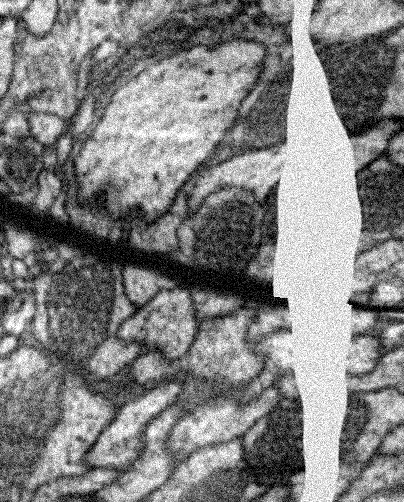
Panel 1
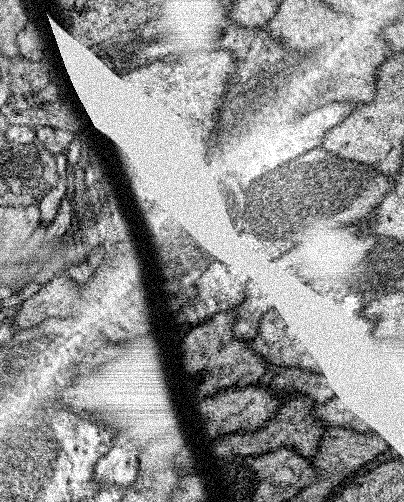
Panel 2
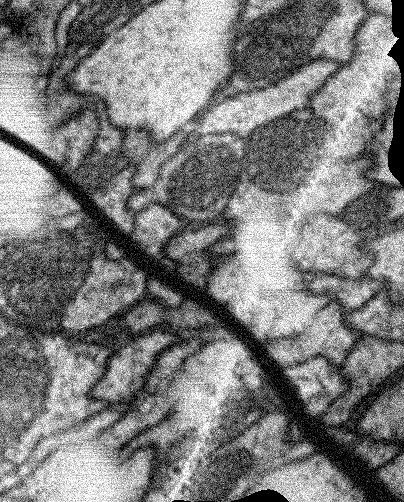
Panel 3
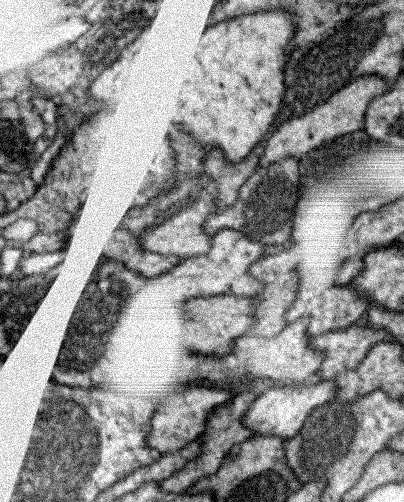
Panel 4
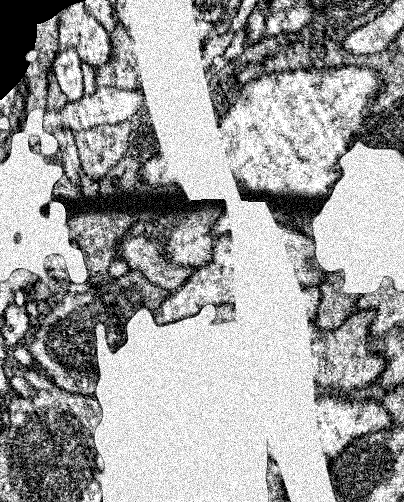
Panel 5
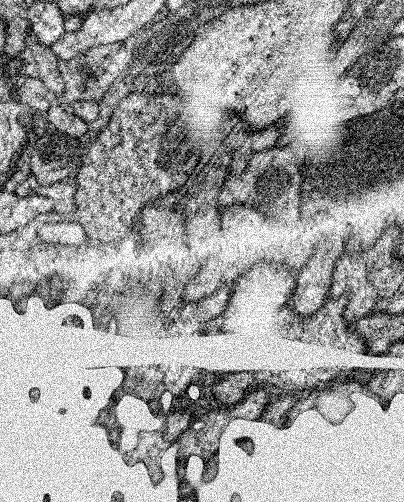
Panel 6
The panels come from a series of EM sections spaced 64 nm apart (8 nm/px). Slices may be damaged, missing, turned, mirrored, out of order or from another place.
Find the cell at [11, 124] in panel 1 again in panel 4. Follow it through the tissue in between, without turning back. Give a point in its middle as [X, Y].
[10, 111]

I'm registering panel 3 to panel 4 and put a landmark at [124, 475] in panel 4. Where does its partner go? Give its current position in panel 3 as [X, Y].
[70, 421]

